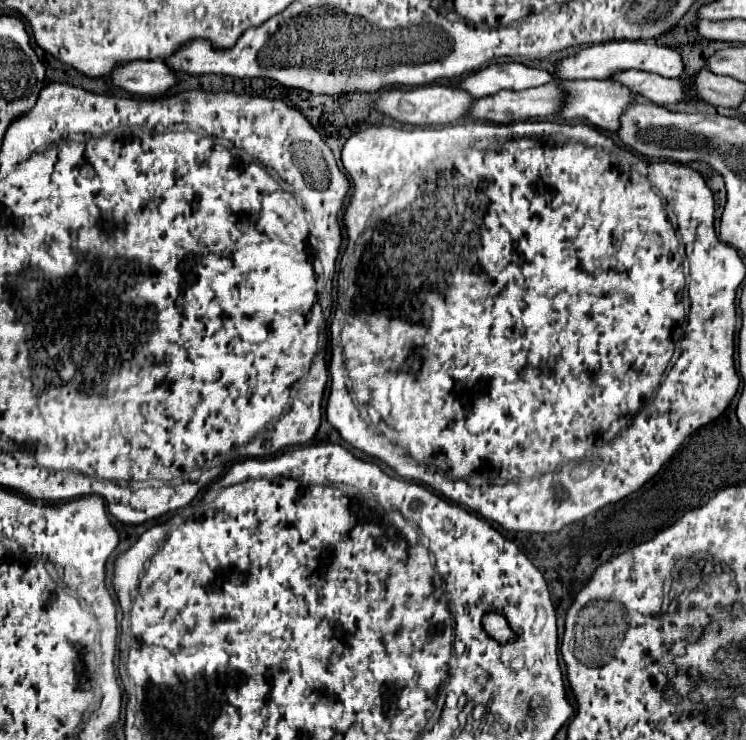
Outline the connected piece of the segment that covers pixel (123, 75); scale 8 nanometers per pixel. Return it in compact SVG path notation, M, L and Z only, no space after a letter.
M135 60L133 64L121 64L109 82L129 94L155 96L167 92L177 80L173 70L163 60Z

